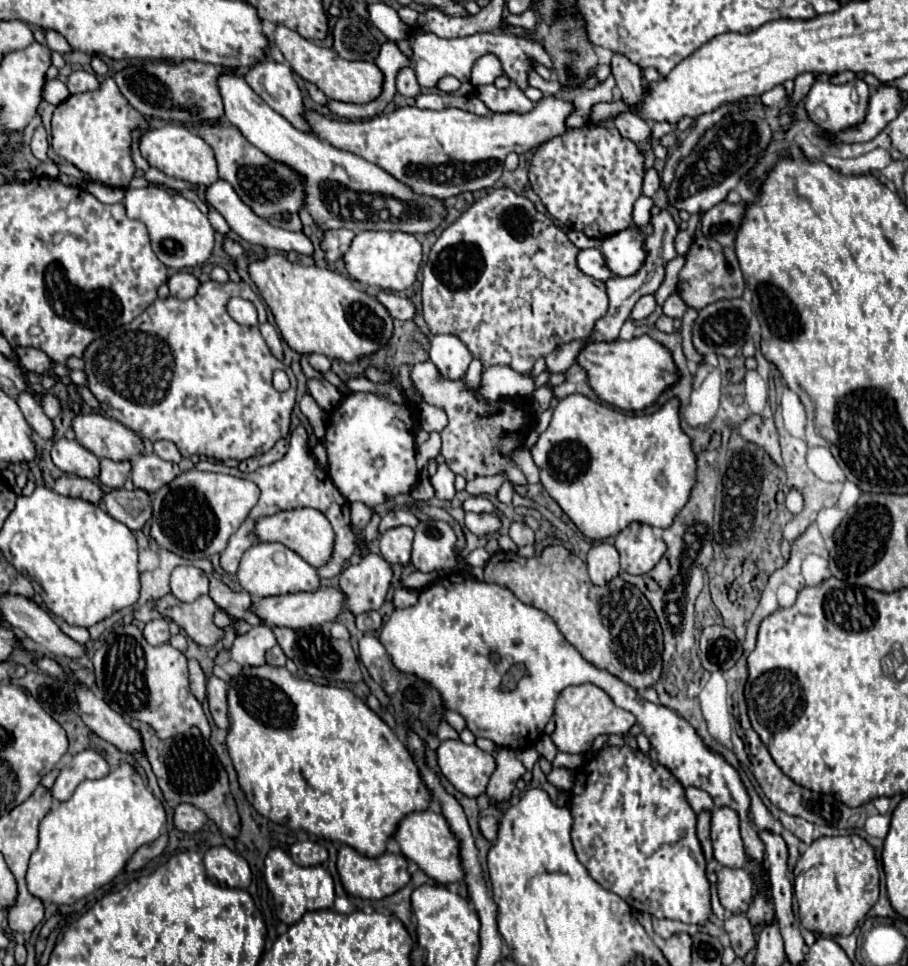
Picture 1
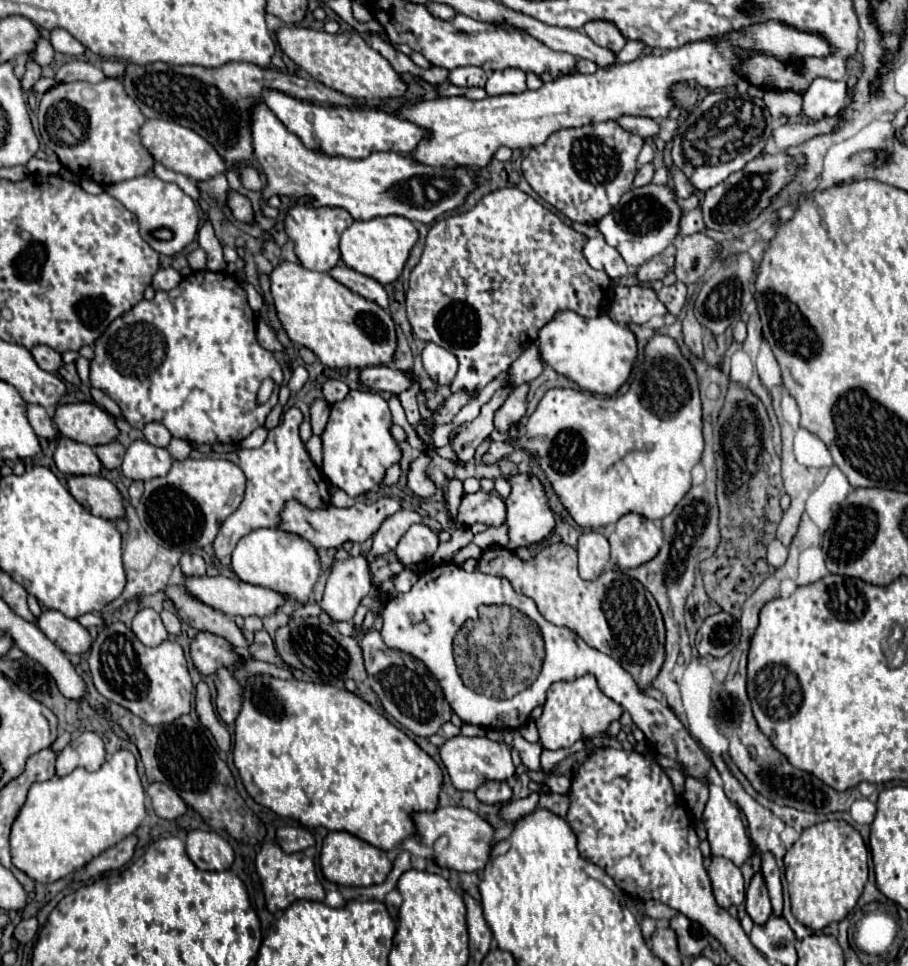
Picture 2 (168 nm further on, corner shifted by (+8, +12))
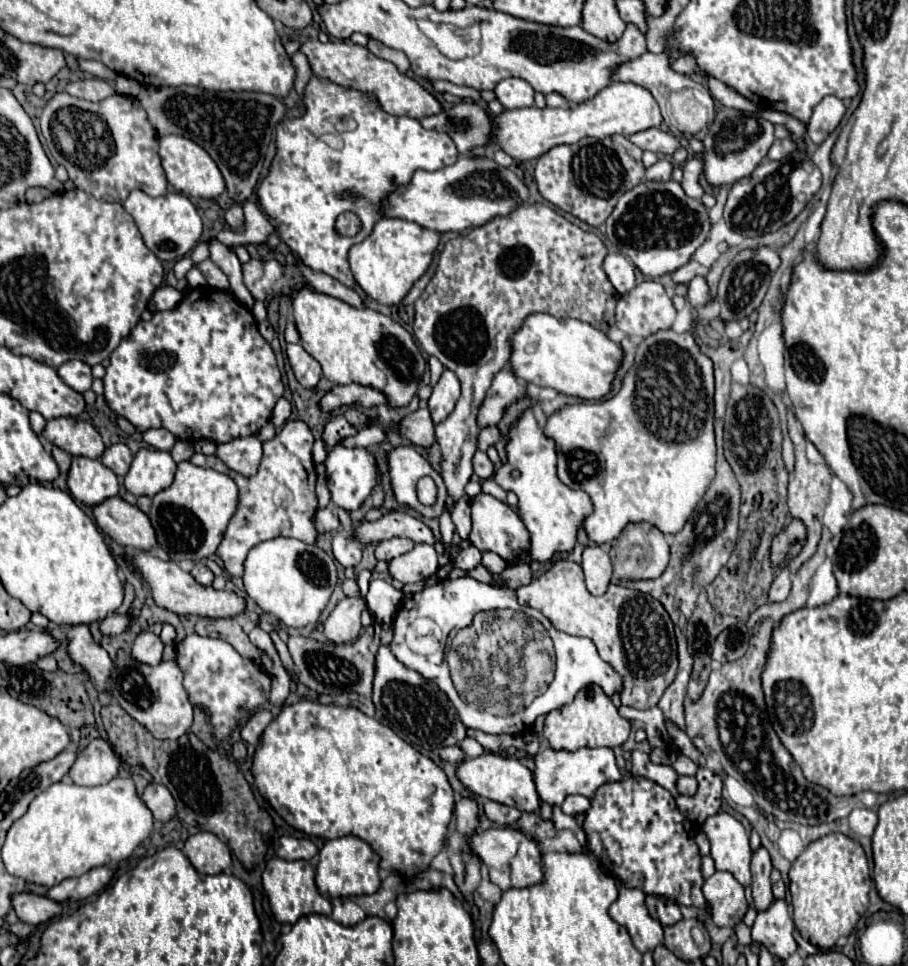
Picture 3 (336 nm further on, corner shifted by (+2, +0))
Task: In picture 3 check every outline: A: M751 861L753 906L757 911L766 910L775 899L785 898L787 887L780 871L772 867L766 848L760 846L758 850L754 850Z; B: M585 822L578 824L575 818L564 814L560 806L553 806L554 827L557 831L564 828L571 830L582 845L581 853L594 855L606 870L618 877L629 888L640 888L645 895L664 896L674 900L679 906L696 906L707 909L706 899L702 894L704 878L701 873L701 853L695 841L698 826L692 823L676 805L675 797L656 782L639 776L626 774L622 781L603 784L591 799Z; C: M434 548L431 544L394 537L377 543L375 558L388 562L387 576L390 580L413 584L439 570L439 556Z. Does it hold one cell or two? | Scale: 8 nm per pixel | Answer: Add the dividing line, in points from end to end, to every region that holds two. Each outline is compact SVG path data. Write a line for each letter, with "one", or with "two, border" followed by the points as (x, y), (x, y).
A: two, border (773, 868), (770, 872), (770, 886), (774, 899)
B: two, border (583, 825), (582, 829), (585, 832), (586, 846), (591, 854)
C: two, border (415, 543), (408, 551), (388, 562)

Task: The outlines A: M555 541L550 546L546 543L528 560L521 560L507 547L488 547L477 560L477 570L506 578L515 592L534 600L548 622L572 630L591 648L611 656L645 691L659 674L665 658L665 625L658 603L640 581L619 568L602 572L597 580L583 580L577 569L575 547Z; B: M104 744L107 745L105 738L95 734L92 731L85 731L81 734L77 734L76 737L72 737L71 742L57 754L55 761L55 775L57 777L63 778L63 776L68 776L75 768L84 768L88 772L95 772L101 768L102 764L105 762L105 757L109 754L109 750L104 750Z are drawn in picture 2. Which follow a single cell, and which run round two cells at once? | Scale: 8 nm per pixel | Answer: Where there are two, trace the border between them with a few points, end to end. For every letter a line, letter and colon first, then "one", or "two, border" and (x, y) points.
A: one
B: one

